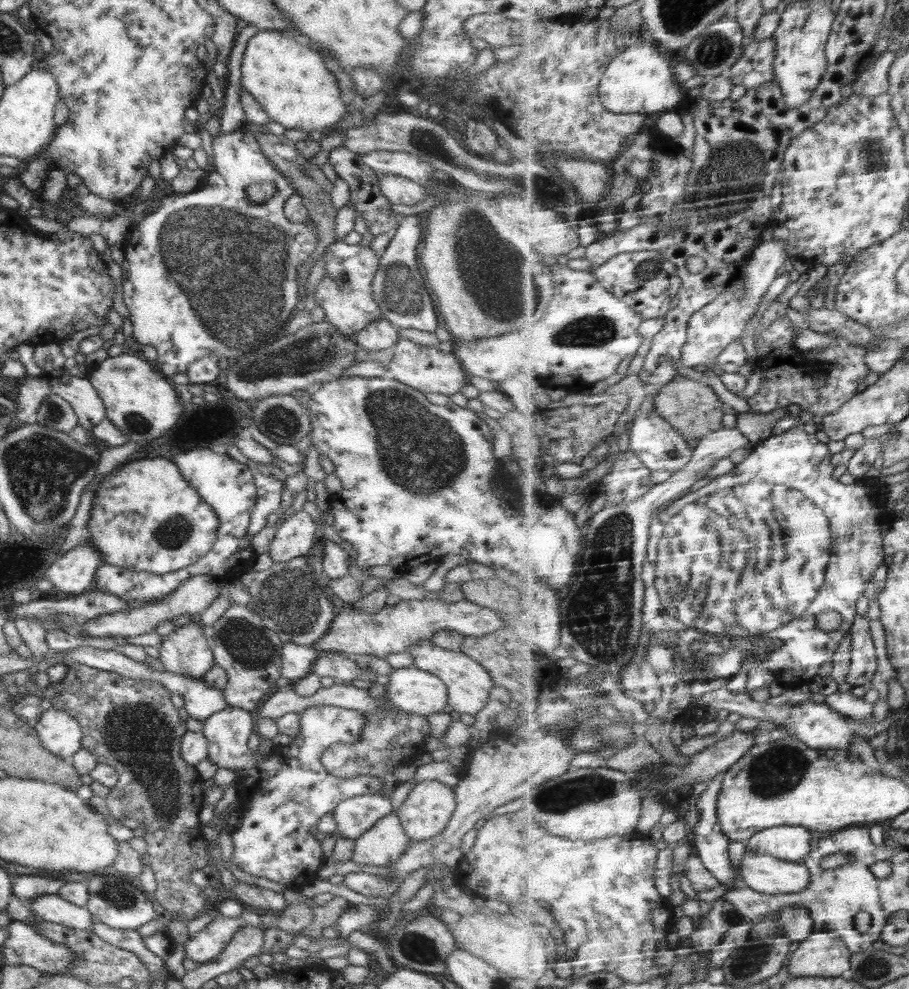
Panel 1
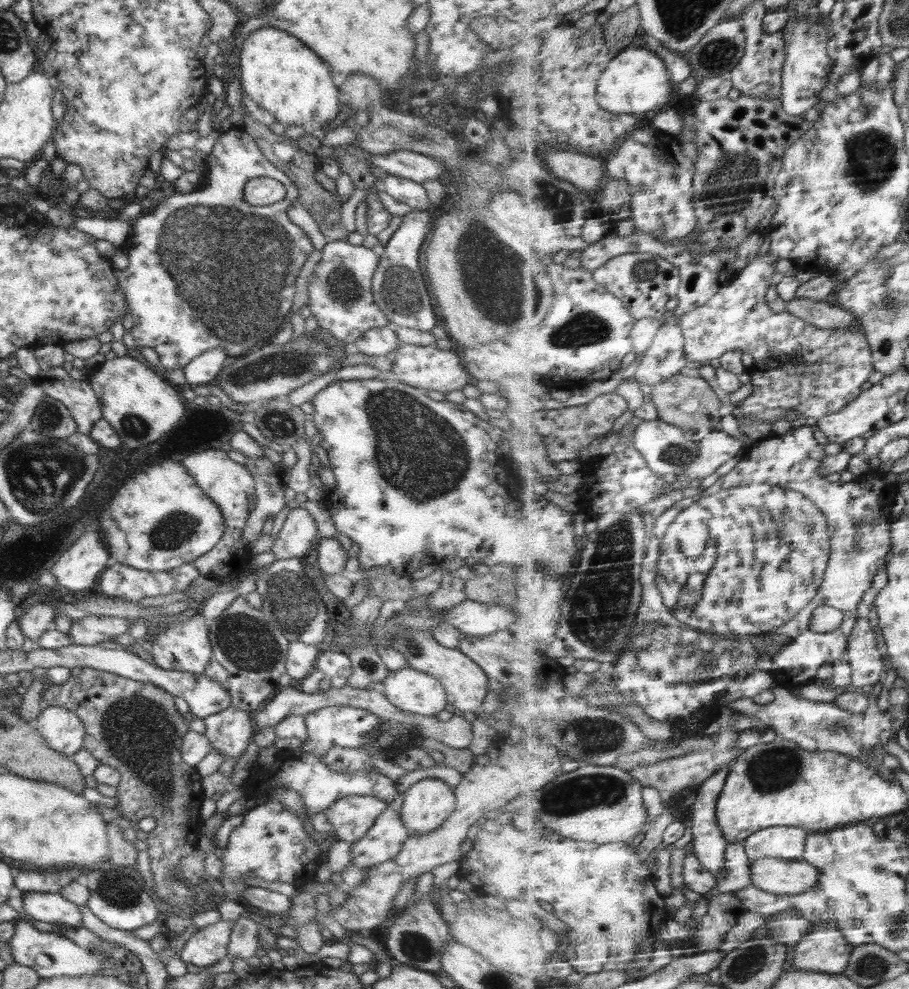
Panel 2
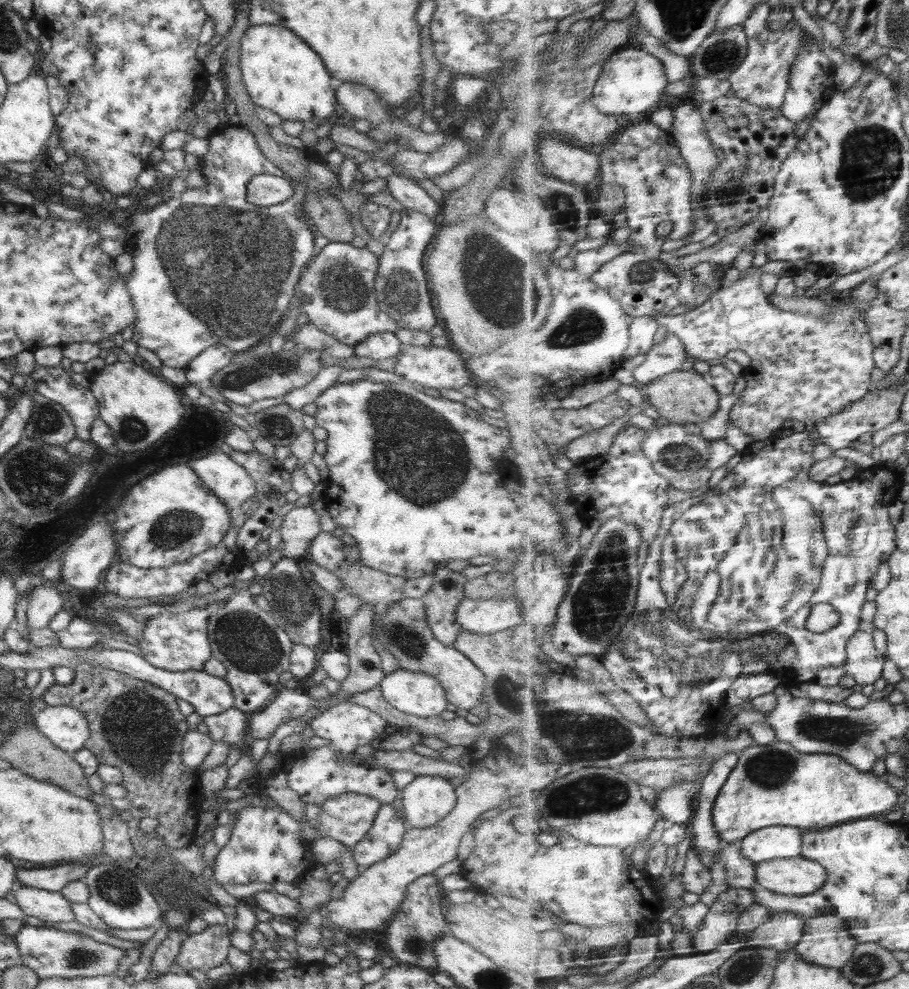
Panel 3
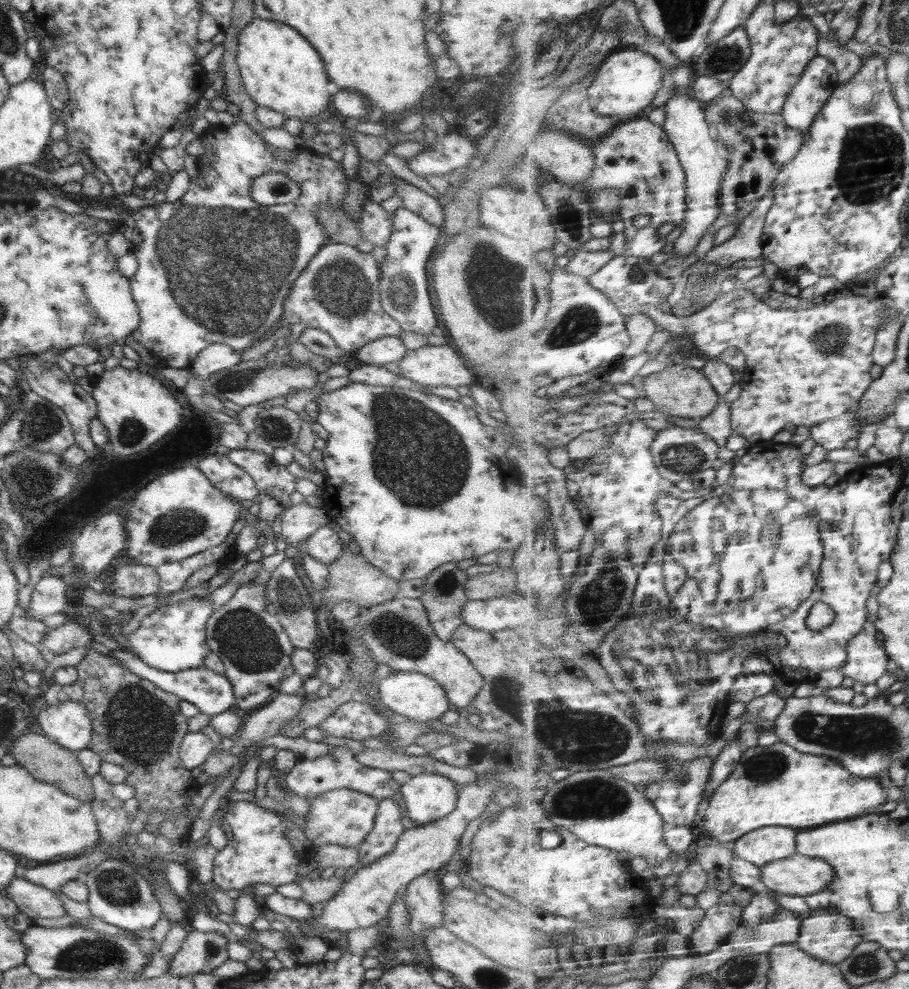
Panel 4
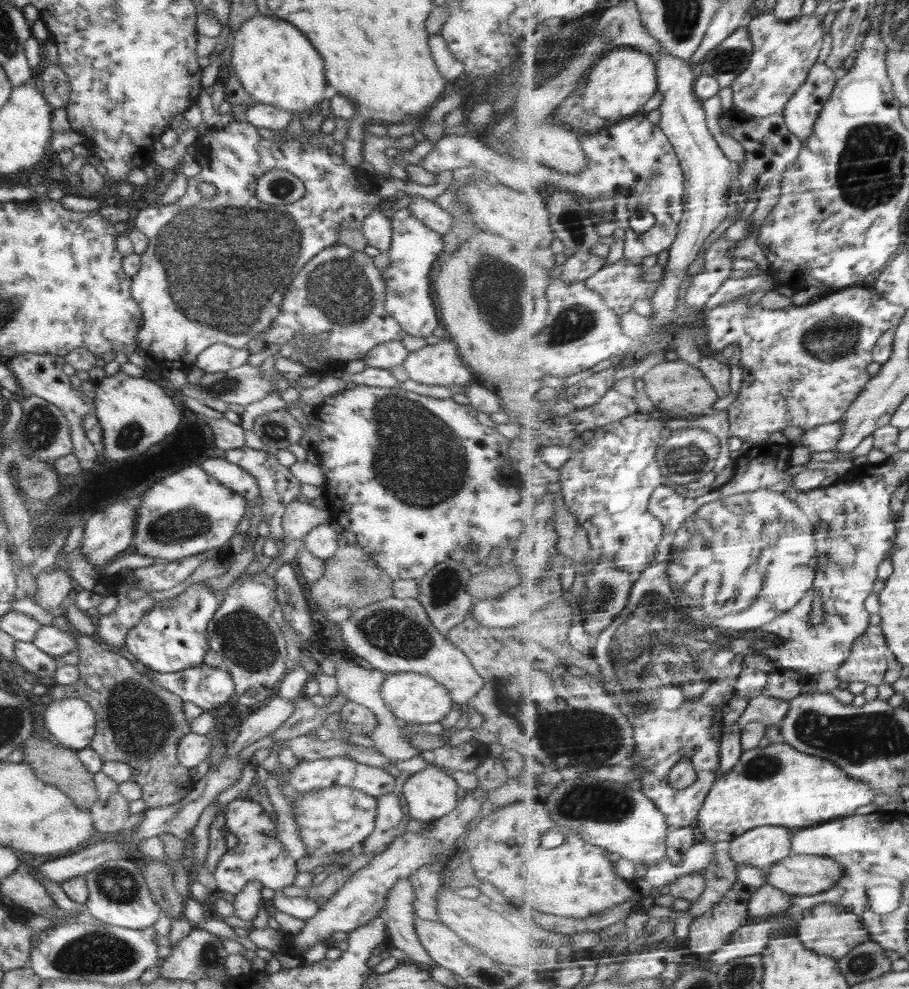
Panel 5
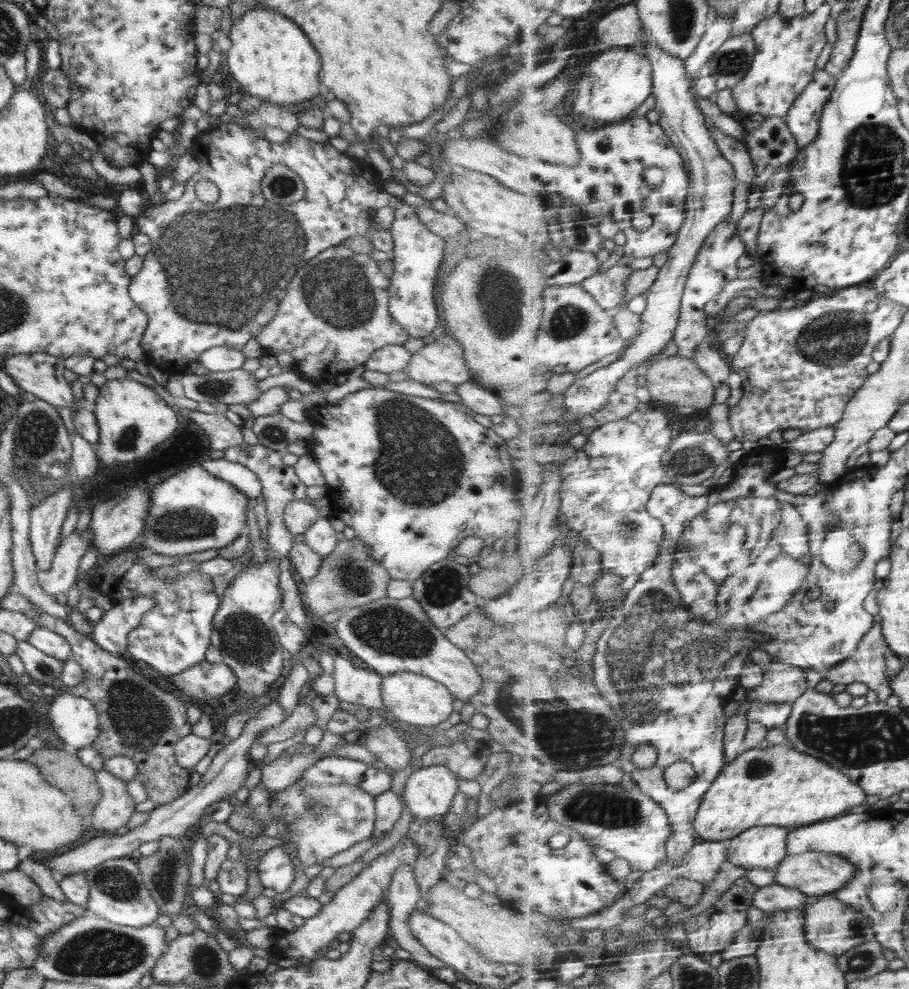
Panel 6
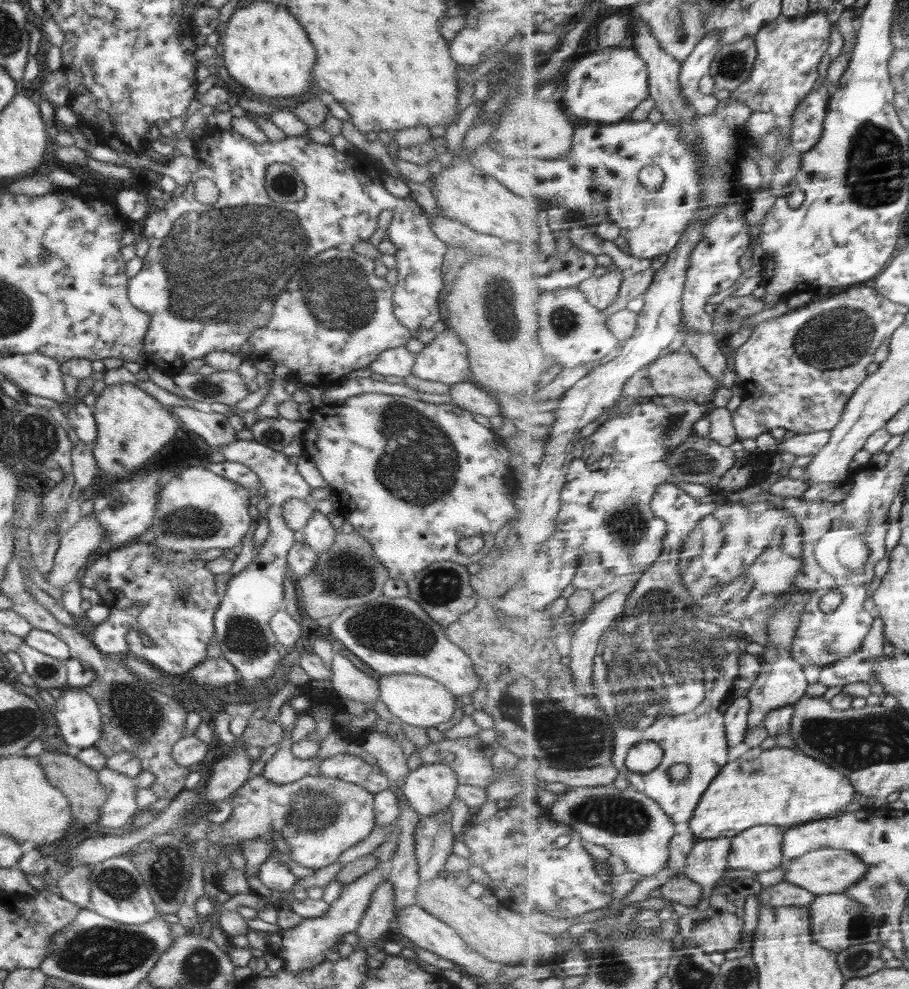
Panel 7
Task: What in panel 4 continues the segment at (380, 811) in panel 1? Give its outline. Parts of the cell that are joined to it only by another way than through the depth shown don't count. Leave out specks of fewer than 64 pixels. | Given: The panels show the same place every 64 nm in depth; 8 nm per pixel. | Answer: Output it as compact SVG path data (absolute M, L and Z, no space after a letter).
M346 787L320 793L308 800L310 811L302 818L306 824L304 832L312 841L313 846L344 846L344 848L358 846L374 826L379 800L369 794L347 789Z

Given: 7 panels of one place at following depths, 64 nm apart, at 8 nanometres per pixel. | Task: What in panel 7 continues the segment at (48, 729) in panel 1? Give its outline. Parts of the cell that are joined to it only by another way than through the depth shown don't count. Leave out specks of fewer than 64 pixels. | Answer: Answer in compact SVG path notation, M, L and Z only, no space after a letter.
M64 690L53 707L54 718L64 742L73 751L94 747L102 736L102 717L98 703L86 691Z

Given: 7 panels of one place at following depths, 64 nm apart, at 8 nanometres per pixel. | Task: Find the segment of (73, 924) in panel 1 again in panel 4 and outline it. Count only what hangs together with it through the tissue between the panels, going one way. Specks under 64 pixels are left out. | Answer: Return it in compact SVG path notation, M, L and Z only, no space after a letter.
M14 878L5 889L8 899L11 899L20 912L27 914L30 919L58 918L65 914L60 900L55 892L24 878Z

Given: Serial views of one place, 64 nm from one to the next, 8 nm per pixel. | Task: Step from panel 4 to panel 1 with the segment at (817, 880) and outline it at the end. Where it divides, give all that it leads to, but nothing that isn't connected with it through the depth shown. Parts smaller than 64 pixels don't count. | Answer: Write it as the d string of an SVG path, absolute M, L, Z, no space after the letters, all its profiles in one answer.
M746 852L742 866L747 887L766 894L800 893L813 882L813 872L805 861L789 861L772 854Z

